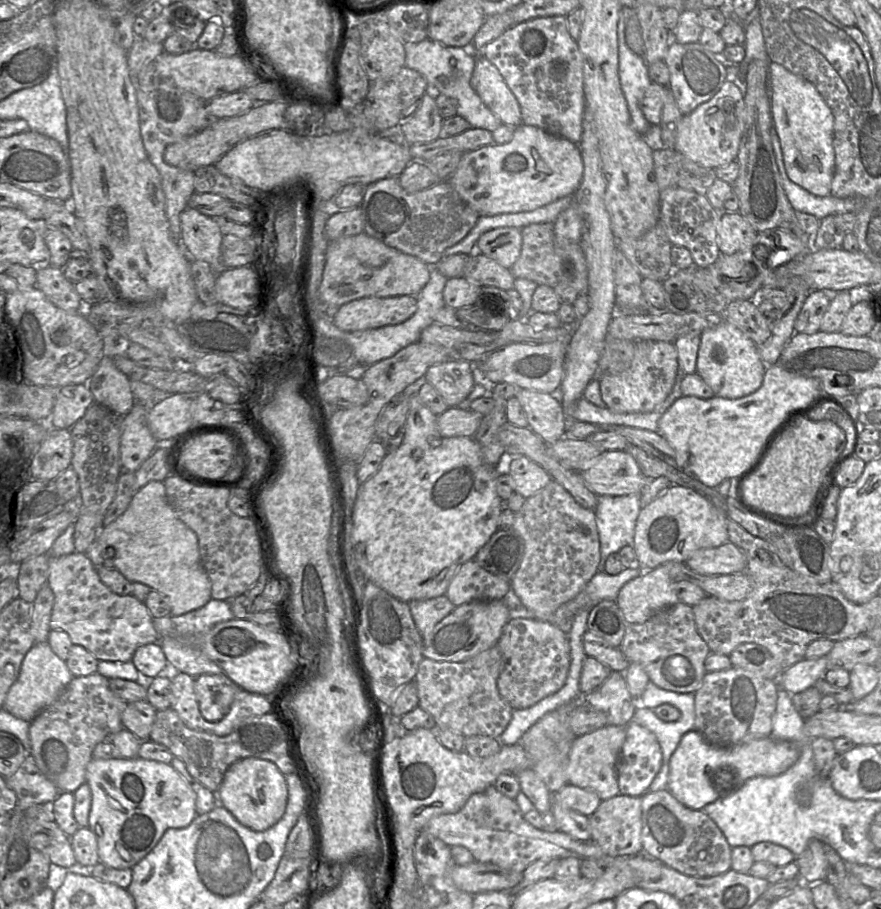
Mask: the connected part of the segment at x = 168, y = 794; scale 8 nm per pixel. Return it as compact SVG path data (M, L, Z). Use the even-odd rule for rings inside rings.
M139 757L93 758L87 766L86 783L92 793L88 827L97 838L99 861L112 868L132 869L157 845L166 830L185 828L197 816L196 794L171 764Z

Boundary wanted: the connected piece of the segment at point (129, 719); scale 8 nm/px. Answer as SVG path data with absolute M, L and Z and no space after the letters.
M146 700L127 703L121 715L125 729L132 732L140 740L149 740L150 733L156 718L157 710Z

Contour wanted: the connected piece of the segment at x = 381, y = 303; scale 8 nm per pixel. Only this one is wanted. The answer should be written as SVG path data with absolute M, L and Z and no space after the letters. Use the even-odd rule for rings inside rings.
M413 295L364 297L339 306L333 322L343 331L362 331L399 324L410 318L416 308Z

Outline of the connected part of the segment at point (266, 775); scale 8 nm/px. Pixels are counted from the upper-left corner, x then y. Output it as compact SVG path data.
M259 758L242 759L227 769L217 790L217 799L240 824L254 831L264 831L274 826L286 811L286 776L271 761Z

